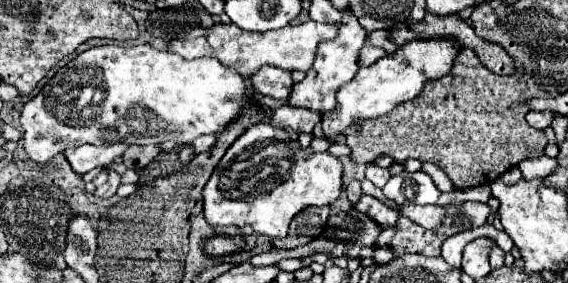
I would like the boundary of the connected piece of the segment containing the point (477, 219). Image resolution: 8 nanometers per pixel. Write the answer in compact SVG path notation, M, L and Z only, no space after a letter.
M462 202L460 204L462 214L474 224L474 226L482 226L486 224L488 216L490 216L490 206L482 204L482 202Z

